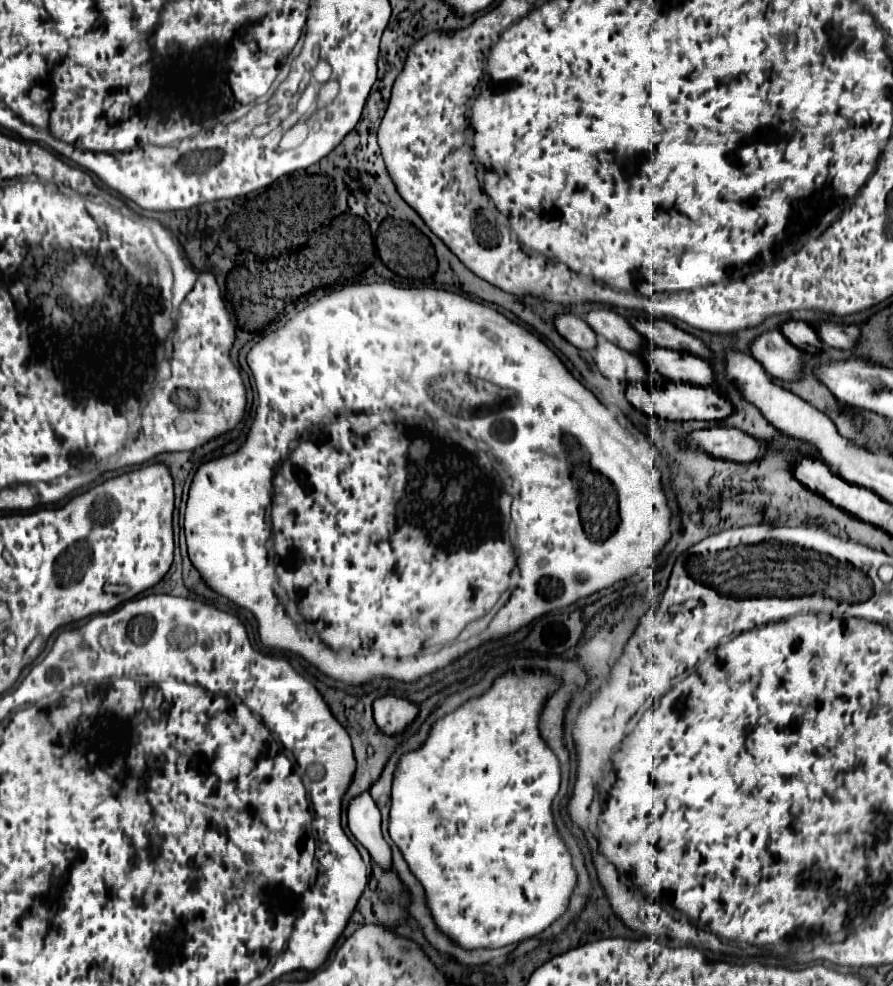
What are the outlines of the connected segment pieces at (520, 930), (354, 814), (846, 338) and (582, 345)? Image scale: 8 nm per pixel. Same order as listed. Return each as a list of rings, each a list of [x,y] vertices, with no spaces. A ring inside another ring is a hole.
[[[539,670],[509,671],[494,681],[494,686],[482,694],[480,698],[468,700],[462,704],[456,712],[450,712],[442,720],[438,720],[424,742],[422,748],[408,752],[400,758],[398,768],[394,772],[394,784],[392,784],[392,808],[390,808],[390,838],[394,844],[402,850],[404,860],[408,862],[412,874],[422,882],[428,898],[430,912],[438,924],[438,928],[448,934],[456,944],[462,948],[500,948],[508,946],[514,942],[522,942],[526,938],[532,938],[540,934],[544,928],[548,928],[558,916],[564,914],[568,908],[568,900],[576,888],[576,870],[572,868],[572,858],[560,840],[554,820],[552,820],[552,800],[560,788],[560,766],[558,758],[554,752],[546,746],[546,742],[538,736],[538,720],[540,719],[540,710],[546,698],[557,690],[560,681],[555,675],[545,673]],[[508,784],[520,784],[518,790],[510,792]]]
[[[370,792],[360,794],[348,808],[348,826],[352,836],[370,852],[370,858],[382,868],[392,870],[392,850],[380,830],[380,812]]]
[[[820,322],[816,326],[820,340],[836,350],[852,350],[860,338],[860,328],[854,324],[838,322]]]
[[[560,314],[556,316],[556,330],[576,348],[580,350],[594,350],[596,348],[596,332],[586,324],[586,320],[572,316],[572,314]]]

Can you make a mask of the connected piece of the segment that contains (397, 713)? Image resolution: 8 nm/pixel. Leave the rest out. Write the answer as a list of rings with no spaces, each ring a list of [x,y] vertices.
[[[384,696],[374,702],[374,722],[388,736],[402,734],[414,722],[416,716],[418,706],[408,700]]]

